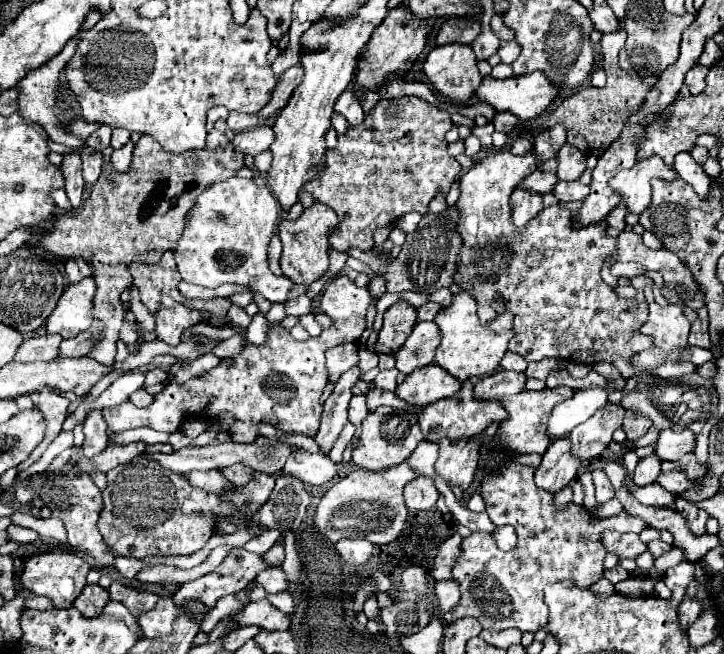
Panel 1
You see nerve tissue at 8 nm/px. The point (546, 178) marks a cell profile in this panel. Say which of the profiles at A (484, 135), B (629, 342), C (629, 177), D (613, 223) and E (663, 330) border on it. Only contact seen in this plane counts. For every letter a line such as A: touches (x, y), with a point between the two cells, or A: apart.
A: apart
B: touches (526, 176)
C: apart
D: apart
E: apart

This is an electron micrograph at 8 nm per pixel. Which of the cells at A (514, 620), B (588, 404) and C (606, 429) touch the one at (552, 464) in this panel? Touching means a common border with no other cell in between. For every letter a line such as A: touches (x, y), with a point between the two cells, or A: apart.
A: touches (538, 485)
B: touches (559, 437)
C: touches (571, 449)

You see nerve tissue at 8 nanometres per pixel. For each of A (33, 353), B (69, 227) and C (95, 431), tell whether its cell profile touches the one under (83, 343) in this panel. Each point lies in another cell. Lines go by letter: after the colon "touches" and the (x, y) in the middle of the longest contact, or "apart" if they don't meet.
A: touches (58, 348)
B: touches (102, 335)
C: apart

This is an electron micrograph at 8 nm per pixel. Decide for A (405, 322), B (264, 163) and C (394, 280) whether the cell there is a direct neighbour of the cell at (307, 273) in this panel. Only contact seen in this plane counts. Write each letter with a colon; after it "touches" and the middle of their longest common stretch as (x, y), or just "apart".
A: apart
B: apart
C: apart

